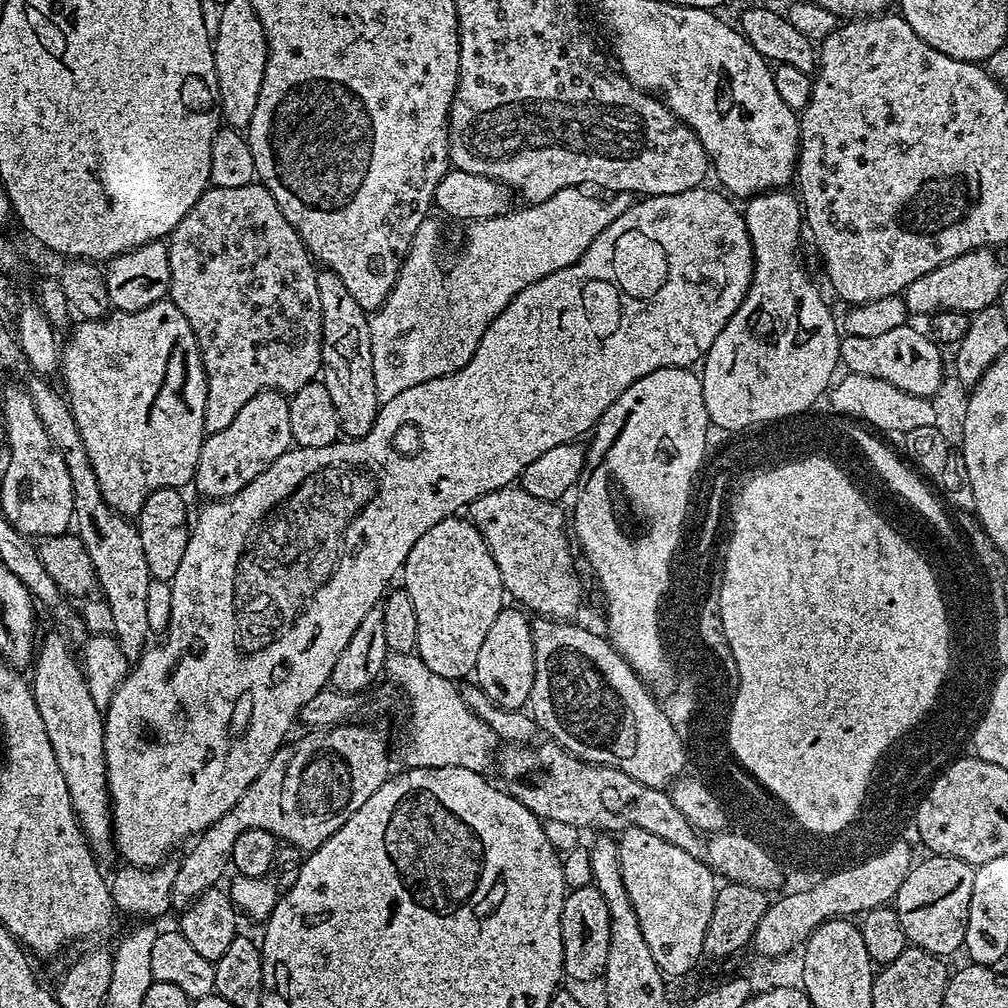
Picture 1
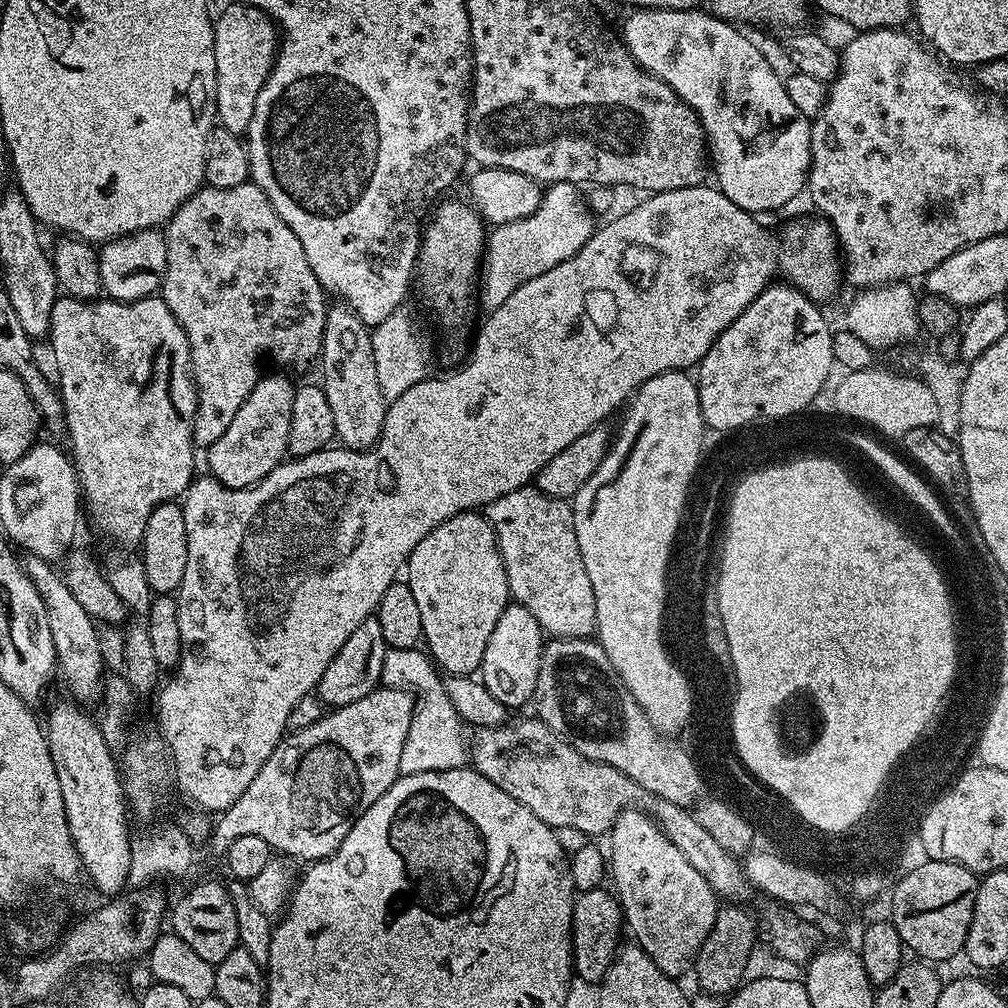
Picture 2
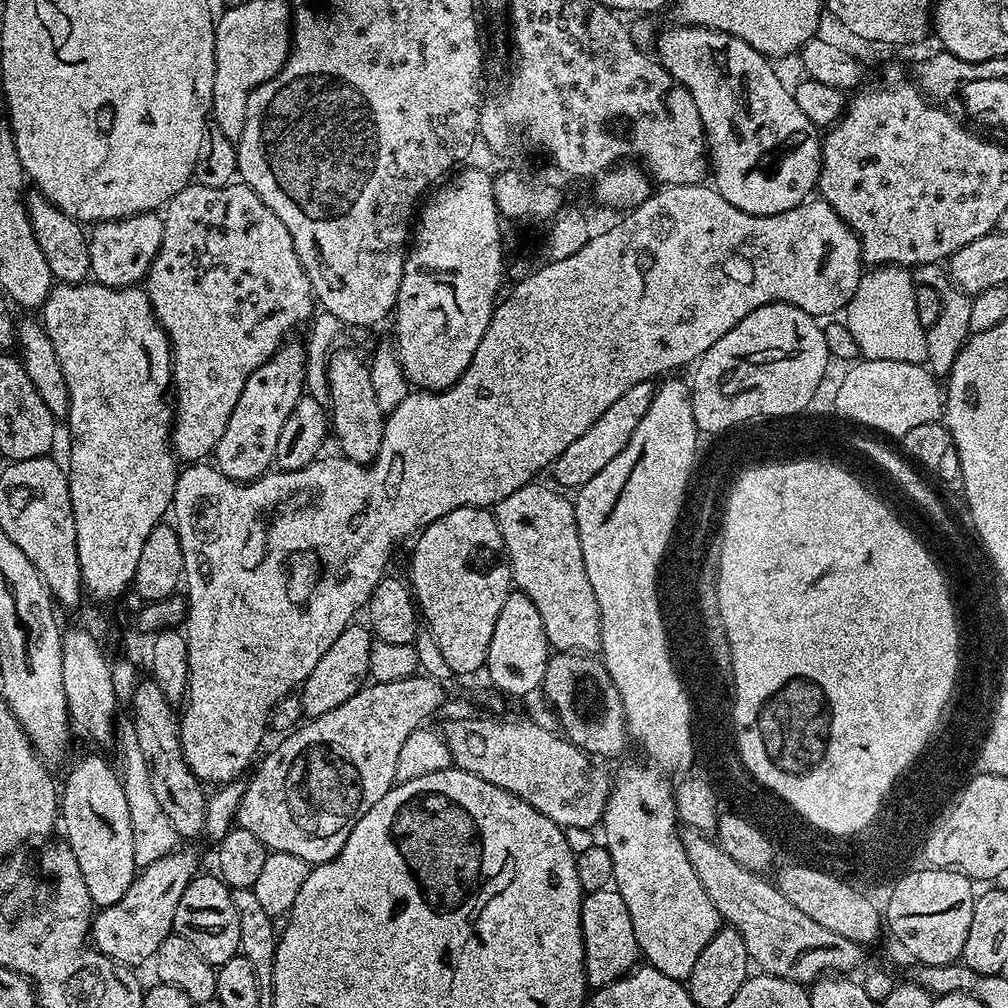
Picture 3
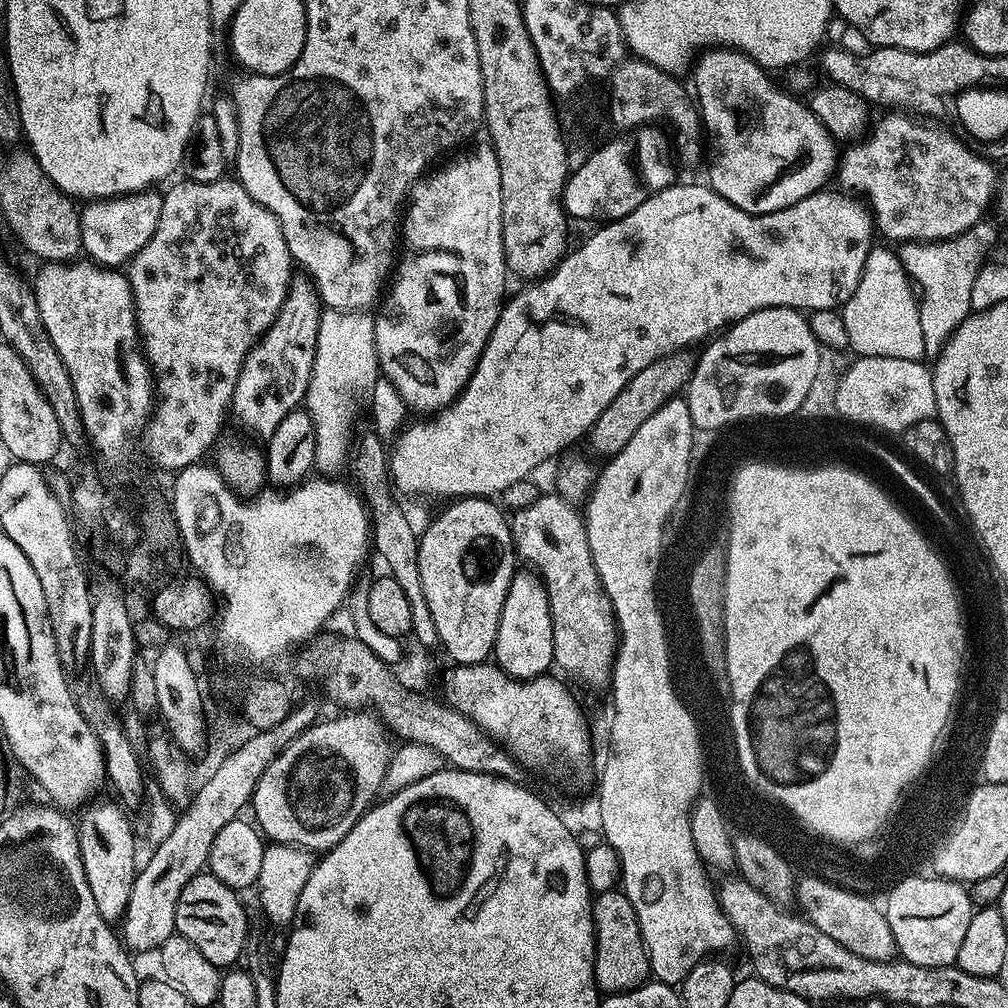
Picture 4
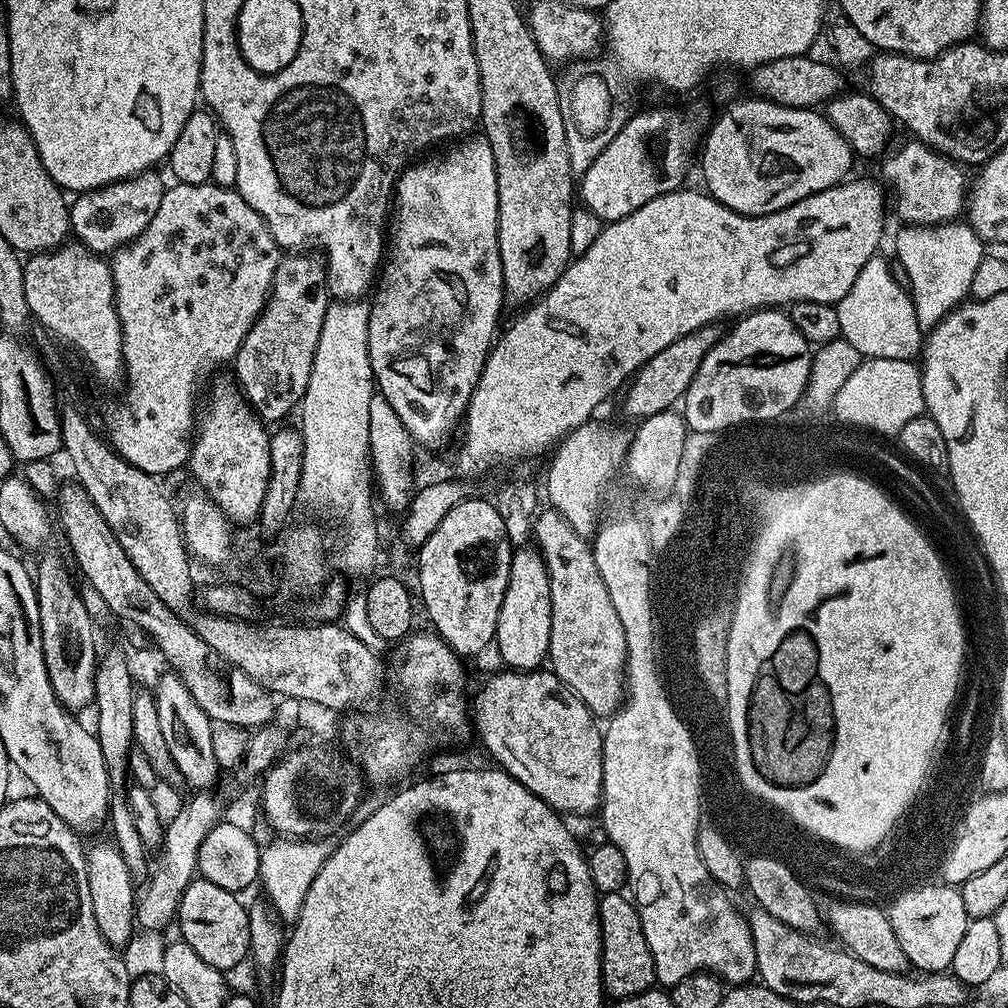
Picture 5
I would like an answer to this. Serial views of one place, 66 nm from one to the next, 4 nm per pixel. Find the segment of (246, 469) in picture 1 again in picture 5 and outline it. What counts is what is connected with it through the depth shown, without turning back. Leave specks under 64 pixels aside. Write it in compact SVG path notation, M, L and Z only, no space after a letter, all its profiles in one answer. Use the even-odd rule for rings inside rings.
M288 254L281 259L264 312L236 351L235 383L252 411L264 422L280 420L291 408L293 411L310 382L311 364L330 297L328 269L323 259L308 255L316 254Z

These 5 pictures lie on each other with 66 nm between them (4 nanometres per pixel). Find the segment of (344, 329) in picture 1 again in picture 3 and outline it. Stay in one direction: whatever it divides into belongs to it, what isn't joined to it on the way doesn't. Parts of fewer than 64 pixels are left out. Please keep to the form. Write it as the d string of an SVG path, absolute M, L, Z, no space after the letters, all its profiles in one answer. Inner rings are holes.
M342 346L333 349L327 357L326 374L328 380L328 408L330 411L330 428L333 437L337 438L339 453L352 462L372 464L381 452L382 438L384 437L385 415L378 406L374 393L371 367L366 360L350 348Z

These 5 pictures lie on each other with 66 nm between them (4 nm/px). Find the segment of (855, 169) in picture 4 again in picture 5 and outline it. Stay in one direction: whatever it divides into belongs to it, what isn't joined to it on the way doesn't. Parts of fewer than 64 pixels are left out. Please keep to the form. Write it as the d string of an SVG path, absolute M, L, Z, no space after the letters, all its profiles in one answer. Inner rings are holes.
M915 138L909 139L909 144L904 144L896 153L885 155L880 168L879 179L896 195L896 212L901 216L905 225L914 224L947 224L955 221L956 216L965 211L966 189L969 187L969 177L964 177L965 169L951 156L943 156L934 148L929 148L923 141Z

